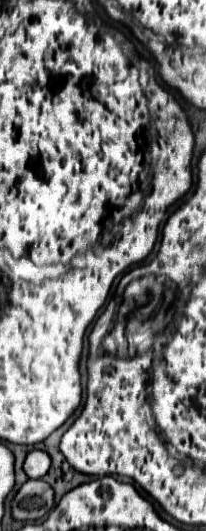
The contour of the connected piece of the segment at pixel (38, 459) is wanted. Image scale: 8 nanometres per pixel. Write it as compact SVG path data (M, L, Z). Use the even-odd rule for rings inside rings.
M30 451L28 457L26 457L26 463L24 463L24 471L30 479L40 479L48 473L50 469L50 455L46 451Z

